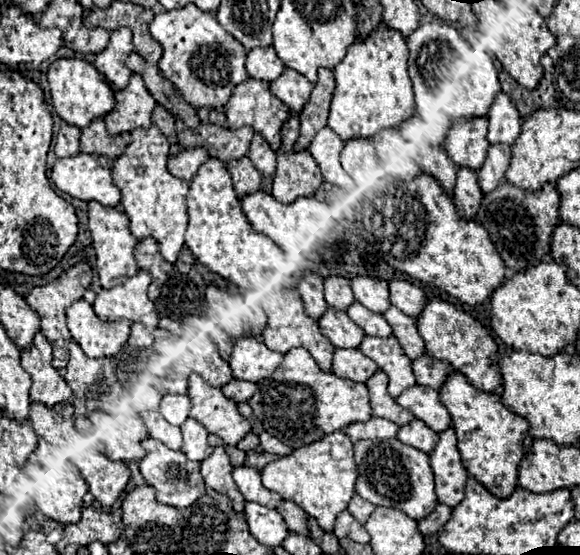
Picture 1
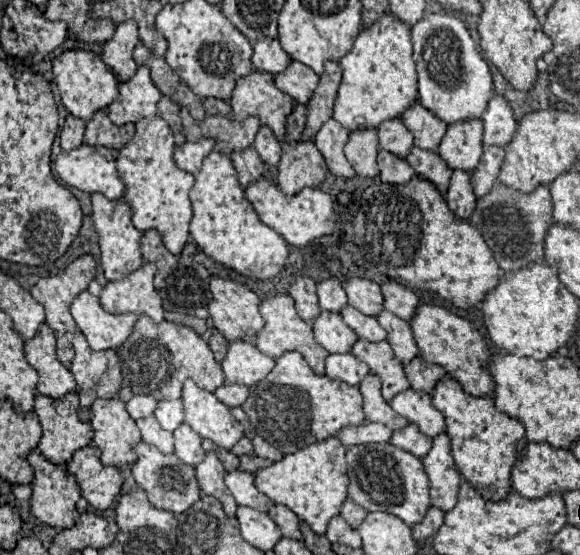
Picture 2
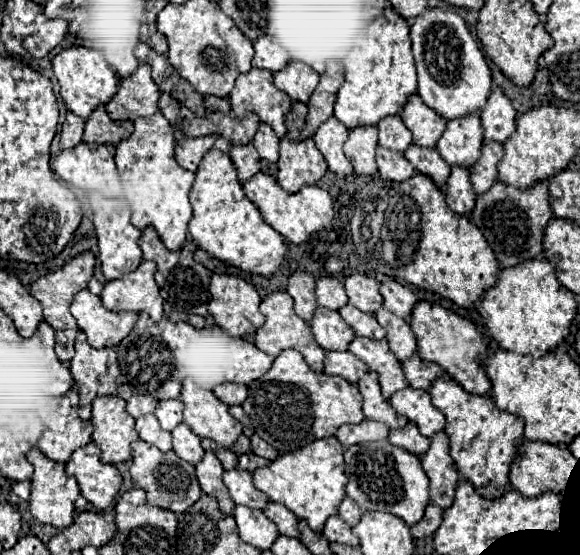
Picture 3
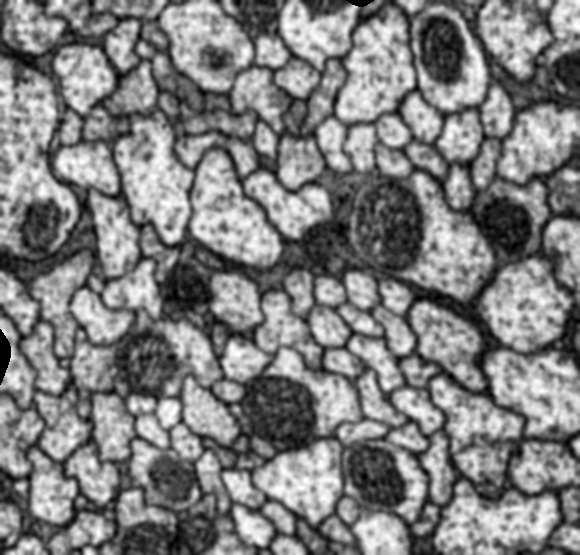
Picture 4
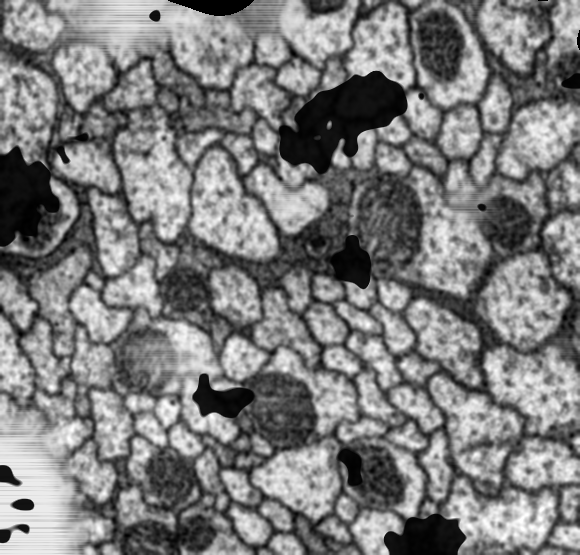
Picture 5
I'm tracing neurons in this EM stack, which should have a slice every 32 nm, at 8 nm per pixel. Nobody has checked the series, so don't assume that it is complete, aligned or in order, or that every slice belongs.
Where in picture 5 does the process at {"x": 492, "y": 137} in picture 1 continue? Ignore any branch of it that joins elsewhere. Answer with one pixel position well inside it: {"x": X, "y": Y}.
{"x": 497, "y": 106}

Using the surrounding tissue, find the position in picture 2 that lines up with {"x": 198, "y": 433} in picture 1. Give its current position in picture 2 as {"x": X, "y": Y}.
{"x": 193, "y": 439}

